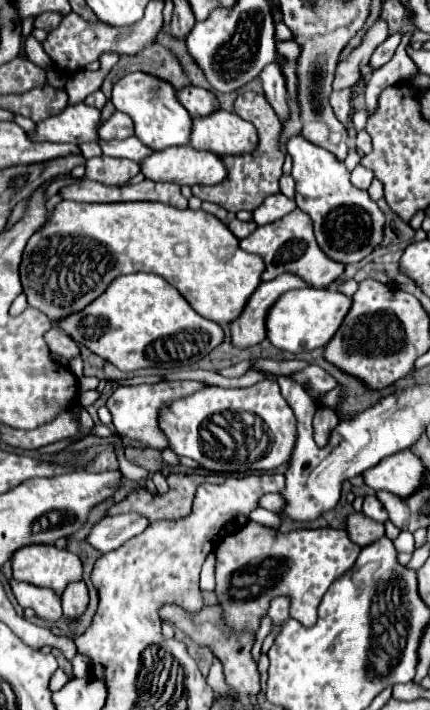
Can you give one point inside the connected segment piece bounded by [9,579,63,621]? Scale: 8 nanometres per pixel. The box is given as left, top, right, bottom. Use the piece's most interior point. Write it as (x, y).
(44, 602)

